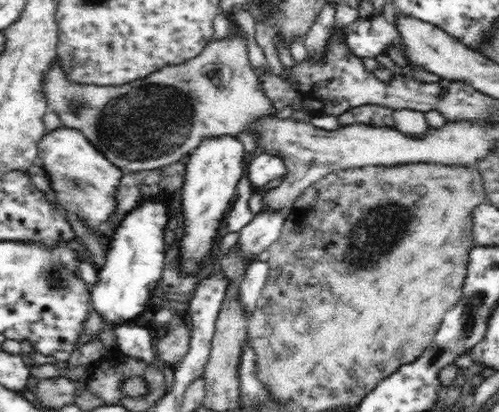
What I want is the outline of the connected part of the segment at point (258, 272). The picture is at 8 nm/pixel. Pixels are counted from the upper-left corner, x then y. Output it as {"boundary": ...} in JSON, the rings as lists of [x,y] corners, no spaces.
{"boundary":[[[259,259],[248,264],[245,276],[239,284],[239,299],[247,316],[251,316],[257,298],[262,294],[264,284],[269,278],[269,262]]]}

